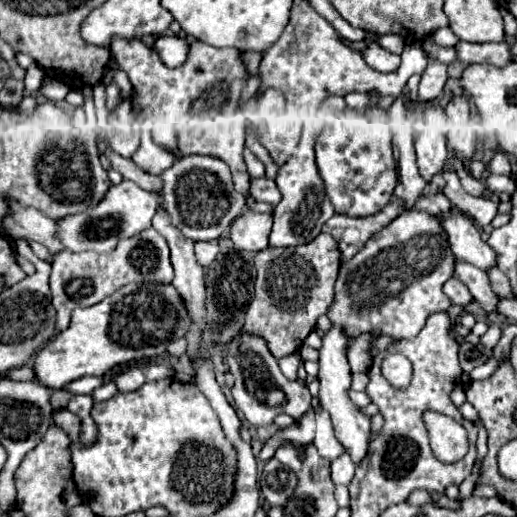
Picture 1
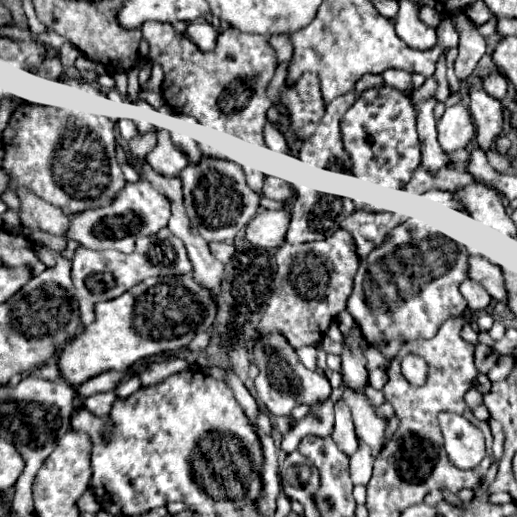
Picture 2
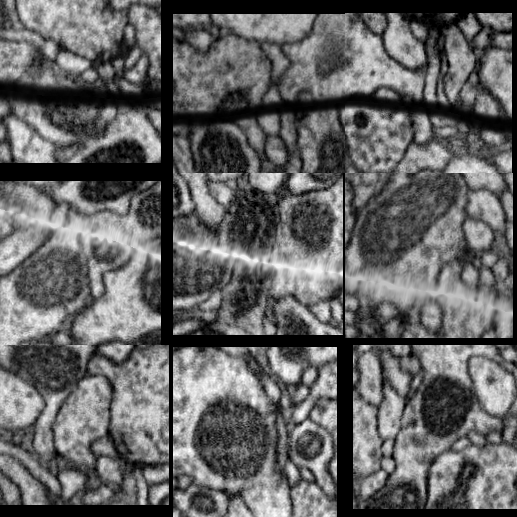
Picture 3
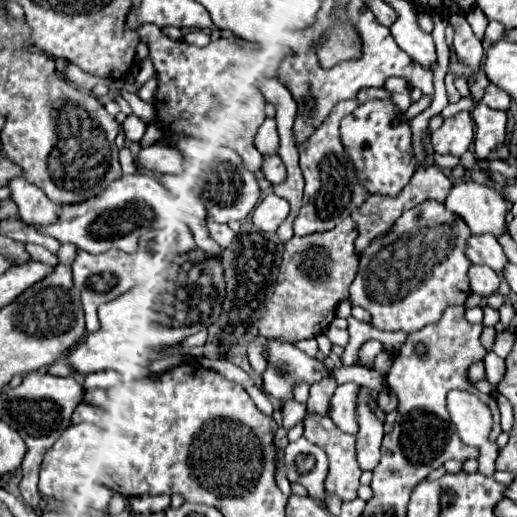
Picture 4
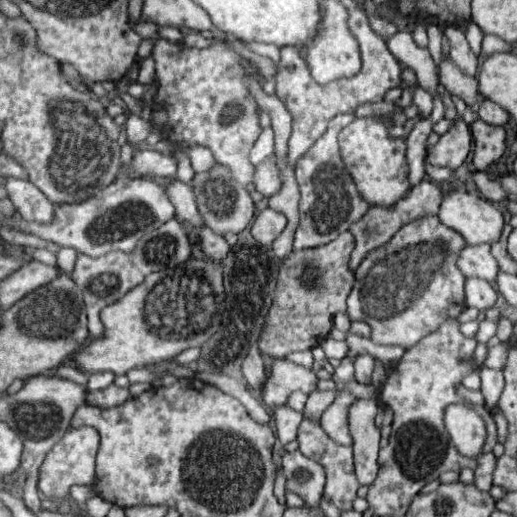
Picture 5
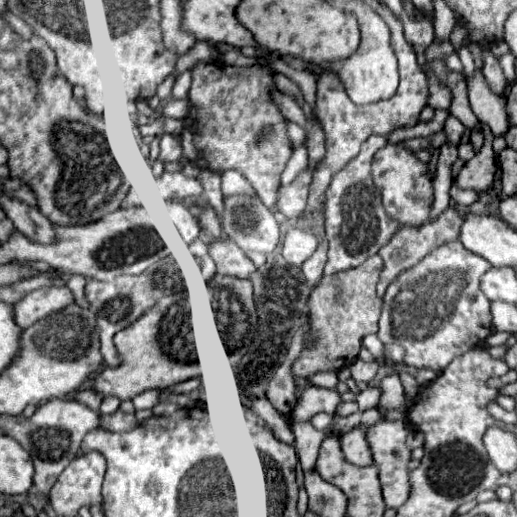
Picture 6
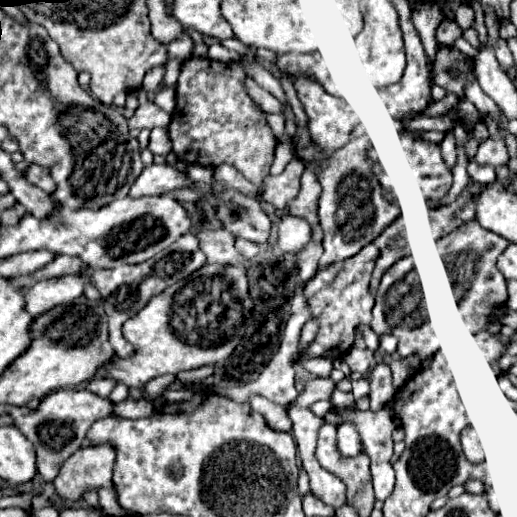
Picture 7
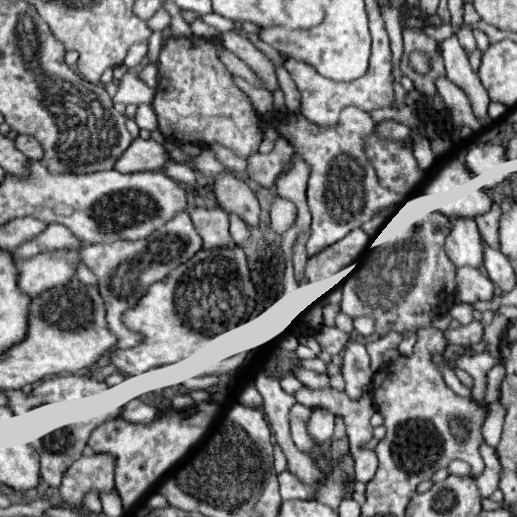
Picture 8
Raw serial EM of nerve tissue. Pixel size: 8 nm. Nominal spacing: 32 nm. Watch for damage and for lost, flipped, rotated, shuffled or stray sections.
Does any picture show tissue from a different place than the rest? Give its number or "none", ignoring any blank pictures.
none

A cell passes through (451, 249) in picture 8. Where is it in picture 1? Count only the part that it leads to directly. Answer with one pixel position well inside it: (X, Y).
(476, 281)

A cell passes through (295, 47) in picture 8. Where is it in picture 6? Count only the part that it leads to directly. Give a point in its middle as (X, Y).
(372, 73)

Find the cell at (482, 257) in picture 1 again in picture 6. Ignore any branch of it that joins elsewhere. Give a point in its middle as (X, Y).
(489, 236)

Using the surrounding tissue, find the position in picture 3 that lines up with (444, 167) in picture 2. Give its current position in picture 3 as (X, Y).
(437, 144)

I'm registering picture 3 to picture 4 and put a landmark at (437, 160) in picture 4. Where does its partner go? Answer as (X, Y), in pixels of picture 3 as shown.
(432, 131)

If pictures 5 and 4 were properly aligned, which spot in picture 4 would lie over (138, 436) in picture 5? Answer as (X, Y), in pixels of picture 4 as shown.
(141, 422)

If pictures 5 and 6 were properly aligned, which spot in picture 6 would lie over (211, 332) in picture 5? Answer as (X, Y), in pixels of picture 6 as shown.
(241, 352)

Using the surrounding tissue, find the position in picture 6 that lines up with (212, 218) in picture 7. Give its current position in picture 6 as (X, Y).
(222, 226)

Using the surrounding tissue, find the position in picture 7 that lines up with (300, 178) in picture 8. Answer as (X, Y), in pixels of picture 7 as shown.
(313, 198)

